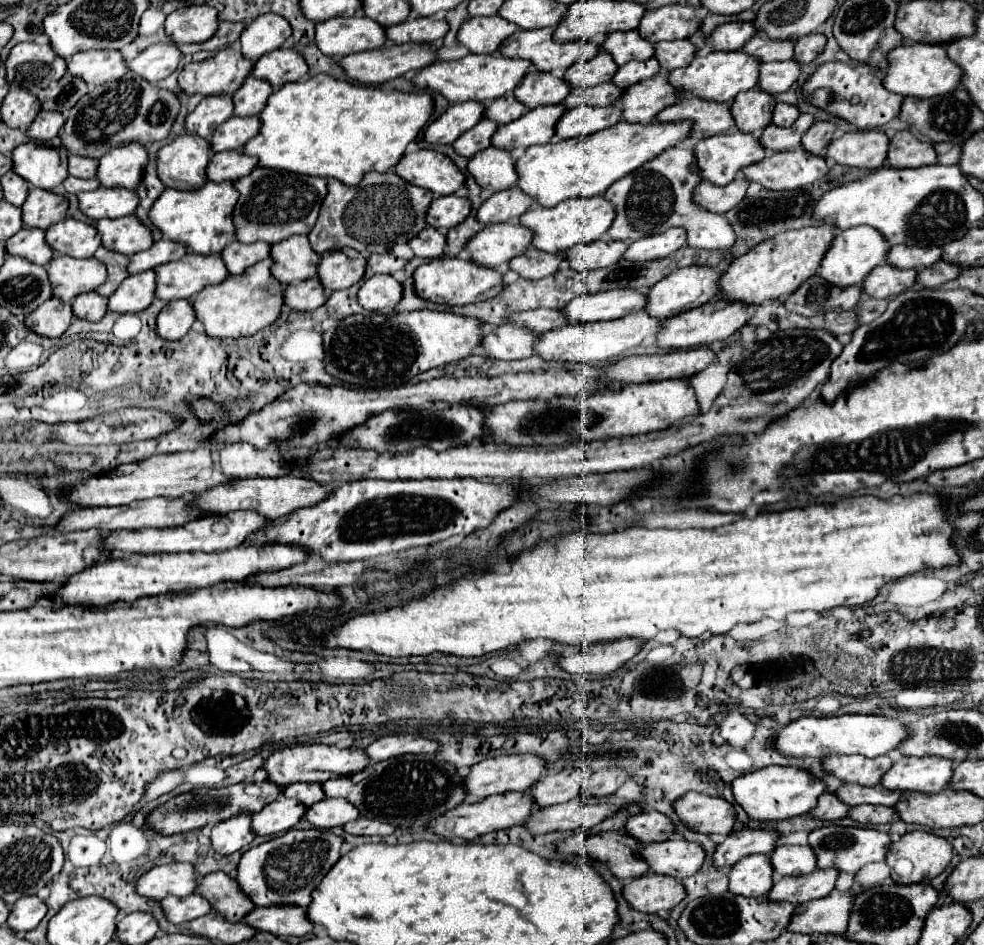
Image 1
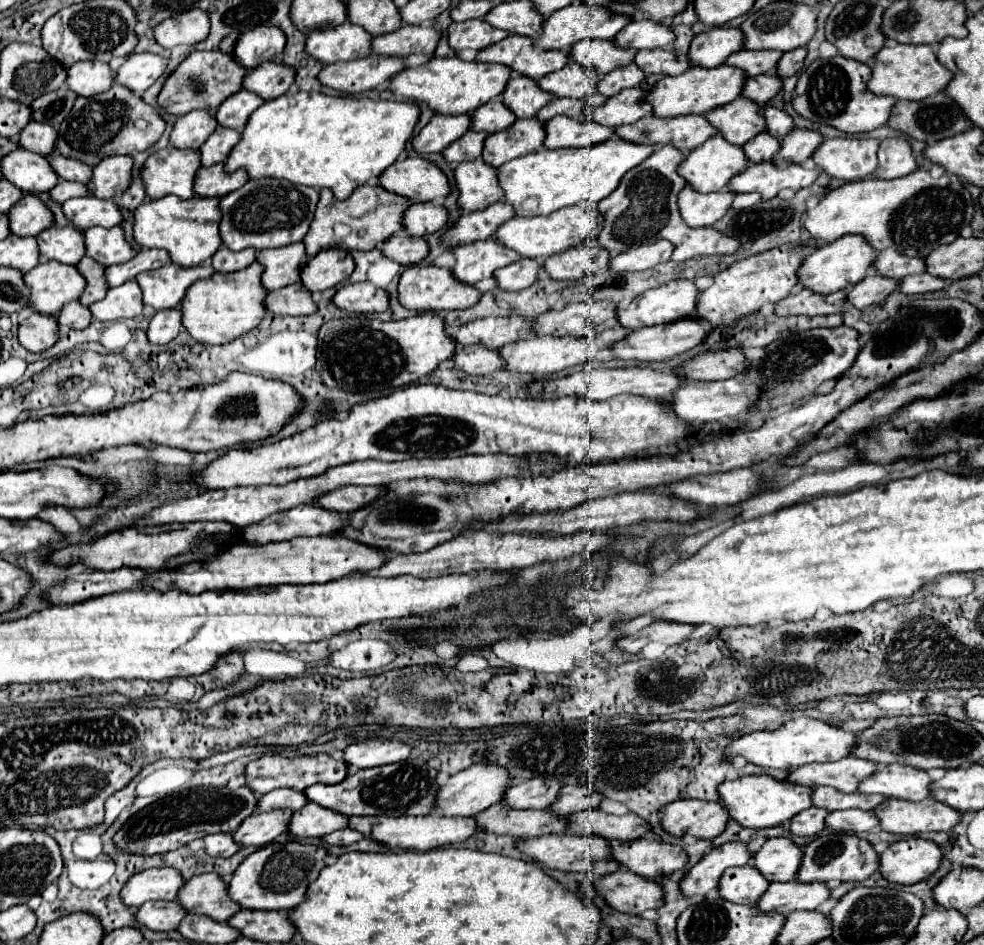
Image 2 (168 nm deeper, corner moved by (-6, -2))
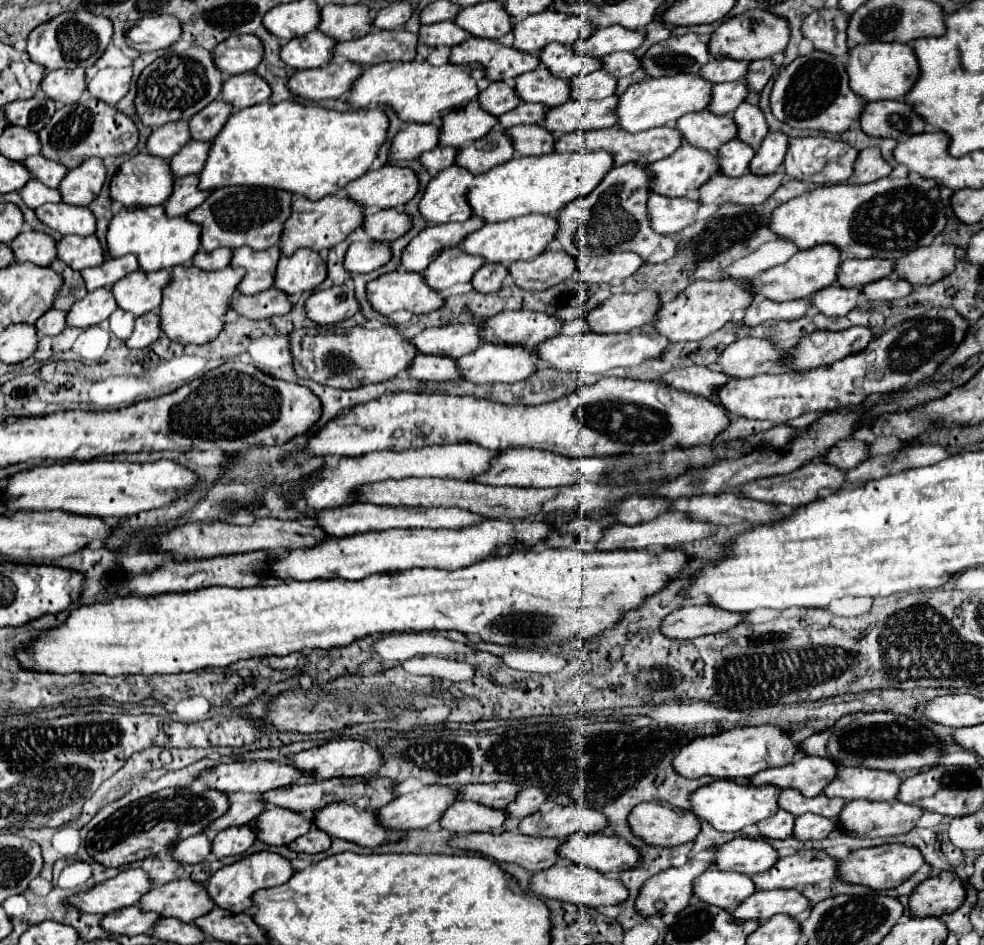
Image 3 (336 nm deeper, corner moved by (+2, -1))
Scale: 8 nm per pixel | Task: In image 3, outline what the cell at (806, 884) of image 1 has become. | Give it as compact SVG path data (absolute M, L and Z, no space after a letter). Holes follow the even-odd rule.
M768 890L768 892L754 892L746 898L732 916L736 920L756 920L764 922L774 914L788 914L796 916L808 908L808 900L798 890Z

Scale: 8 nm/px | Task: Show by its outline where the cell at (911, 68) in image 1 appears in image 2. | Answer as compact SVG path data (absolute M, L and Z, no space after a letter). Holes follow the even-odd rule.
M890 45L878 51L878 55L870 63L872 79L868 89L876 95L892 95L896 99L926 99L928 95L940 93L948 87L948 79L952 79L952 71L940 65L930 45Z

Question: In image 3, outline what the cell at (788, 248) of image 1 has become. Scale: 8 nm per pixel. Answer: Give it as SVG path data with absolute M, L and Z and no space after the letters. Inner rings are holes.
M700 280L692 282L684 292L680 292L672 302L666 302L658 310L658 322L654 328L658 334L666 336L668 342L686 342L686 340L704 340L708 334L720 330L736 310L746 310L752 304L752 294L744 290L744 282L732 280Z

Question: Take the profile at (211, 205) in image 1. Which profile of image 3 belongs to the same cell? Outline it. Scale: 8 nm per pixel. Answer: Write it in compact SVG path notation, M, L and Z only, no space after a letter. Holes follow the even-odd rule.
M164 206L120 208L108 224L106 242L108 242L106 250L112 258L134 254L138 258L138 266L142 272L156 272L162 268L172 270L174 266L190 262L190 258L198 252L200 226L188 222L182 216L180 218L168 218L164 214Z

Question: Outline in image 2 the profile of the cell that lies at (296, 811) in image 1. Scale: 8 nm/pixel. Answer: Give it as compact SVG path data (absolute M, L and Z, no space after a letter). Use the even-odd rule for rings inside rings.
M290 809L282 811L268 811L268 813L252 813L242 821L238 831L234 833L236 843L242 847L254 845L254 847L264 847L272 843L278 835L288 831L288 823L292 819Z

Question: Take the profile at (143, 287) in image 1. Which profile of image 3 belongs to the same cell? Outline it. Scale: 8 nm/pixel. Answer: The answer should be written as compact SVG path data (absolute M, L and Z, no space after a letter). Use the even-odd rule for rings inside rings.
M98 288L72 304L66 314L66 324L76 328L88 328L106 320L116 308L118 306L112 298L112 292L108 288Z

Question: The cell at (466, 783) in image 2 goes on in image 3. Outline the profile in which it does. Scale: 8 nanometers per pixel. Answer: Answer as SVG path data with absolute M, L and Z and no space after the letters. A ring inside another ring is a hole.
M432 784L420 788L418 792L398 796L394 802L388 802L386 806L378 808L376 818L386 830L422 830L428 824L438 822L440 814L444 814L452 800L456 800L452 788Z

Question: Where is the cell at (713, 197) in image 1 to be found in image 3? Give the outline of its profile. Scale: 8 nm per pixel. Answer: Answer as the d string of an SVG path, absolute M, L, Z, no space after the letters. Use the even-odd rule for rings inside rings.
M650 194L646 208L654 232L676 234L694 222L698 202L690 198L666 198L660 194Z

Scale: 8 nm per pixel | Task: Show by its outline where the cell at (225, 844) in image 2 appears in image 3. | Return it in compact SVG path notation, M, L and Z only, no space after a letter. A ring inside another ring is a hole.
M196 834L192 838L180 840L170 848L170 856L180 864L198 864L208 858L212 842L206 834Z

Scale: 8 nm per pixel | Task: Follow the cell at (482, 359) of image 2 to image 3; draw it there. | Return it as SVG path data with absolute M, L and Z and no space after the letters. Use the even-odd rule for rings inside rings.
M416 354L408 368L408 376L418 382L442 382L456 378L456 366L452 358L432 358L432 354Z

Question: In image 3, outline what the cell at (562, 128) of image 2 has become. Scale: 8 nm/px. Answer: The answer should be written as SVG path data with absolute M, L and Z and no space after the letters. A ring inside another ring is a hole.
M536 124L512 126L506 128L504 134L512 140L512 146L520 156L542 156L554 152L554 134L540 130Z

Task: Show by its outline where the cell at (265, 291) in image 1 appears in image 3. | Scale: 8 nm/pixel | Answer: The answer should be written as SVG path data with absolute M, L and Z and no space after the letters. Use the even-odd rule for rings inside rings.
M192 264L172 268L172 278L164 286L160 304L160 328L178 344L206 344L222 330L222 316L230 308L230 296L244 278L240 268L224 268L218 272L204 272Z

